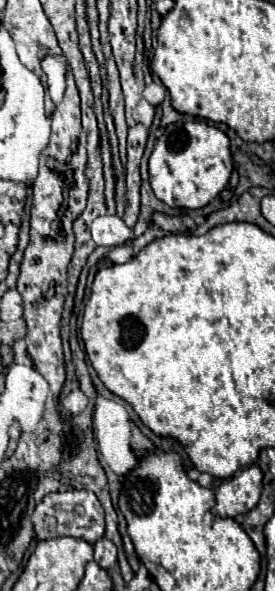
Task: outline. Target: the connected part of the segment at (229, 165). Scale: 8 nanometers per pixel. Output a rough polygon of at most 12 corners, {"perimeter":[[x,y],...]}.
{"perimeter":[[169,124],[149,158],[155,196],[199,210],[229,184],[229,138]]}

